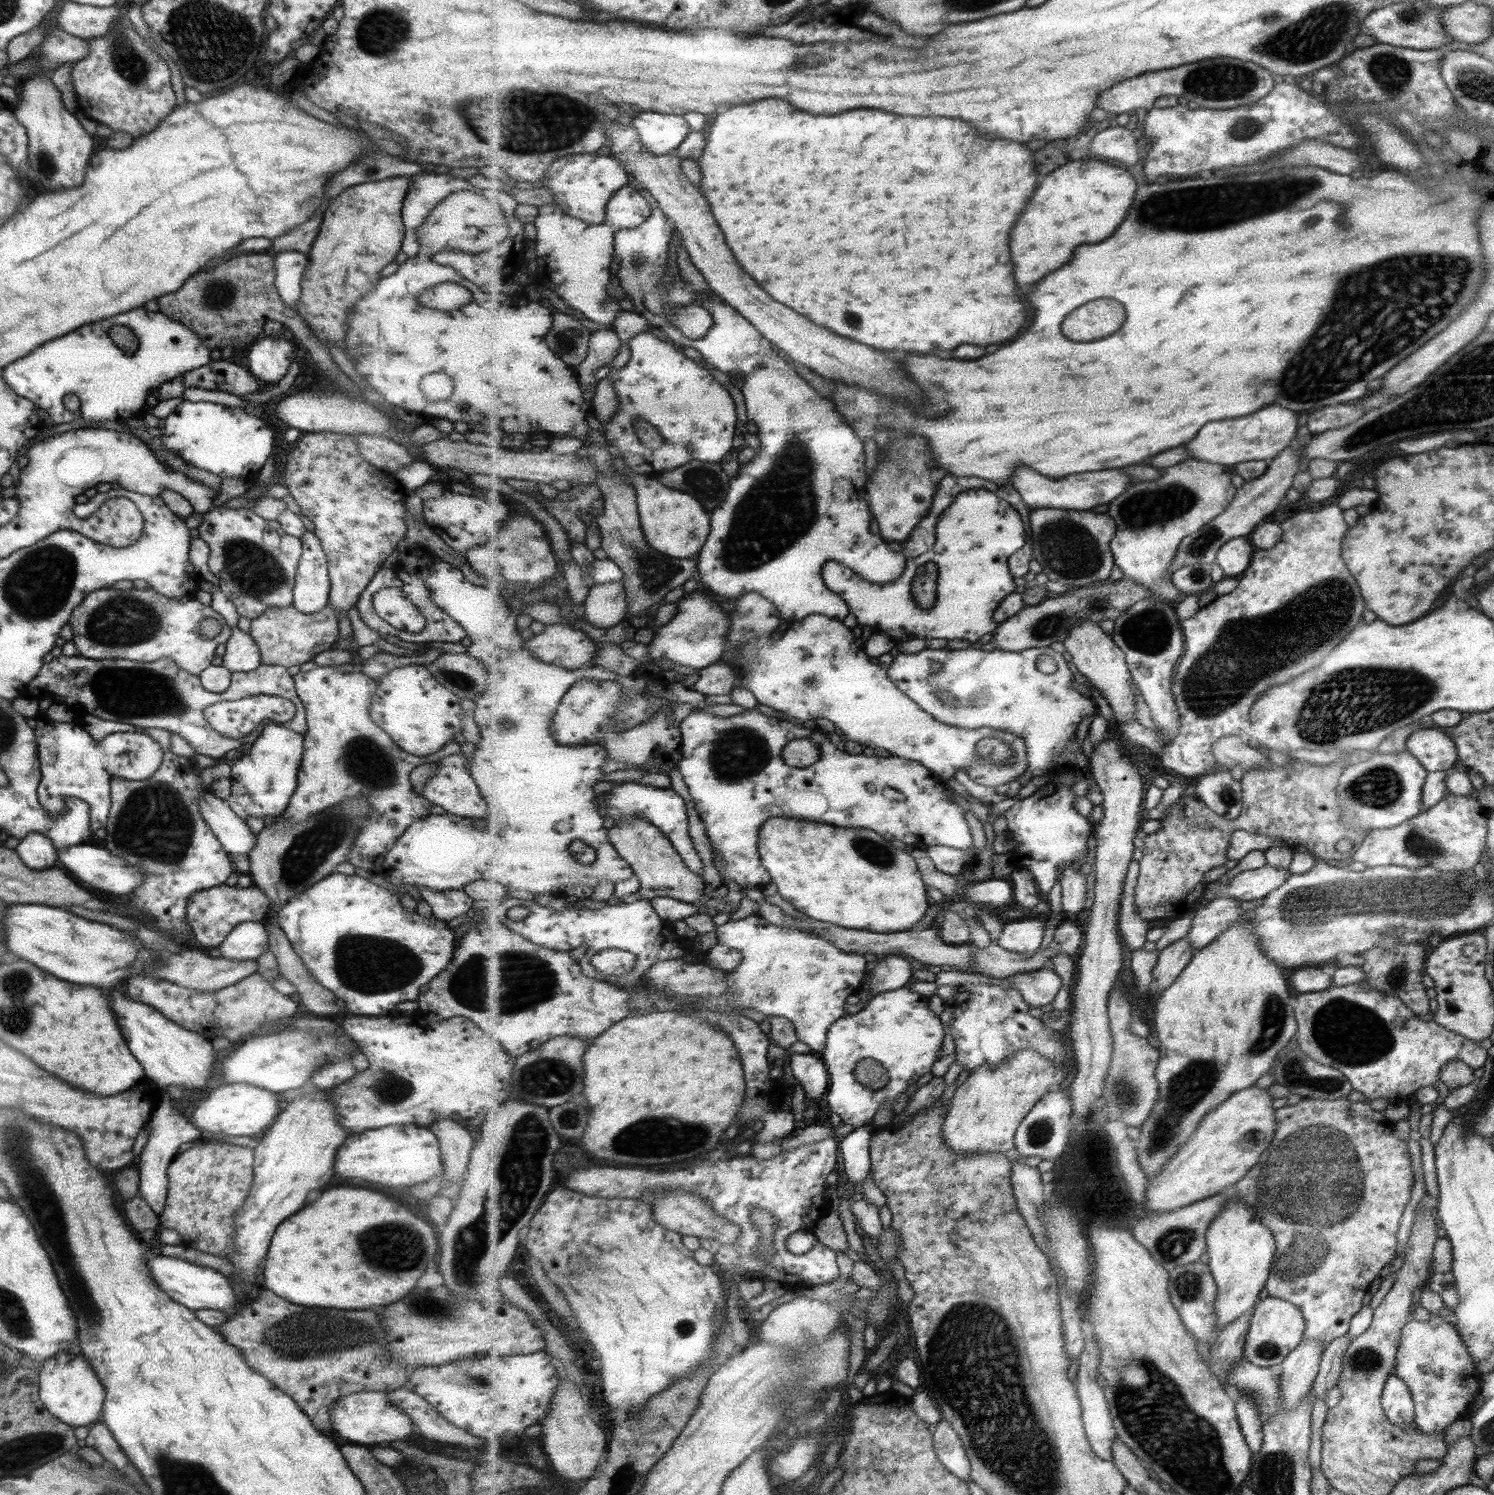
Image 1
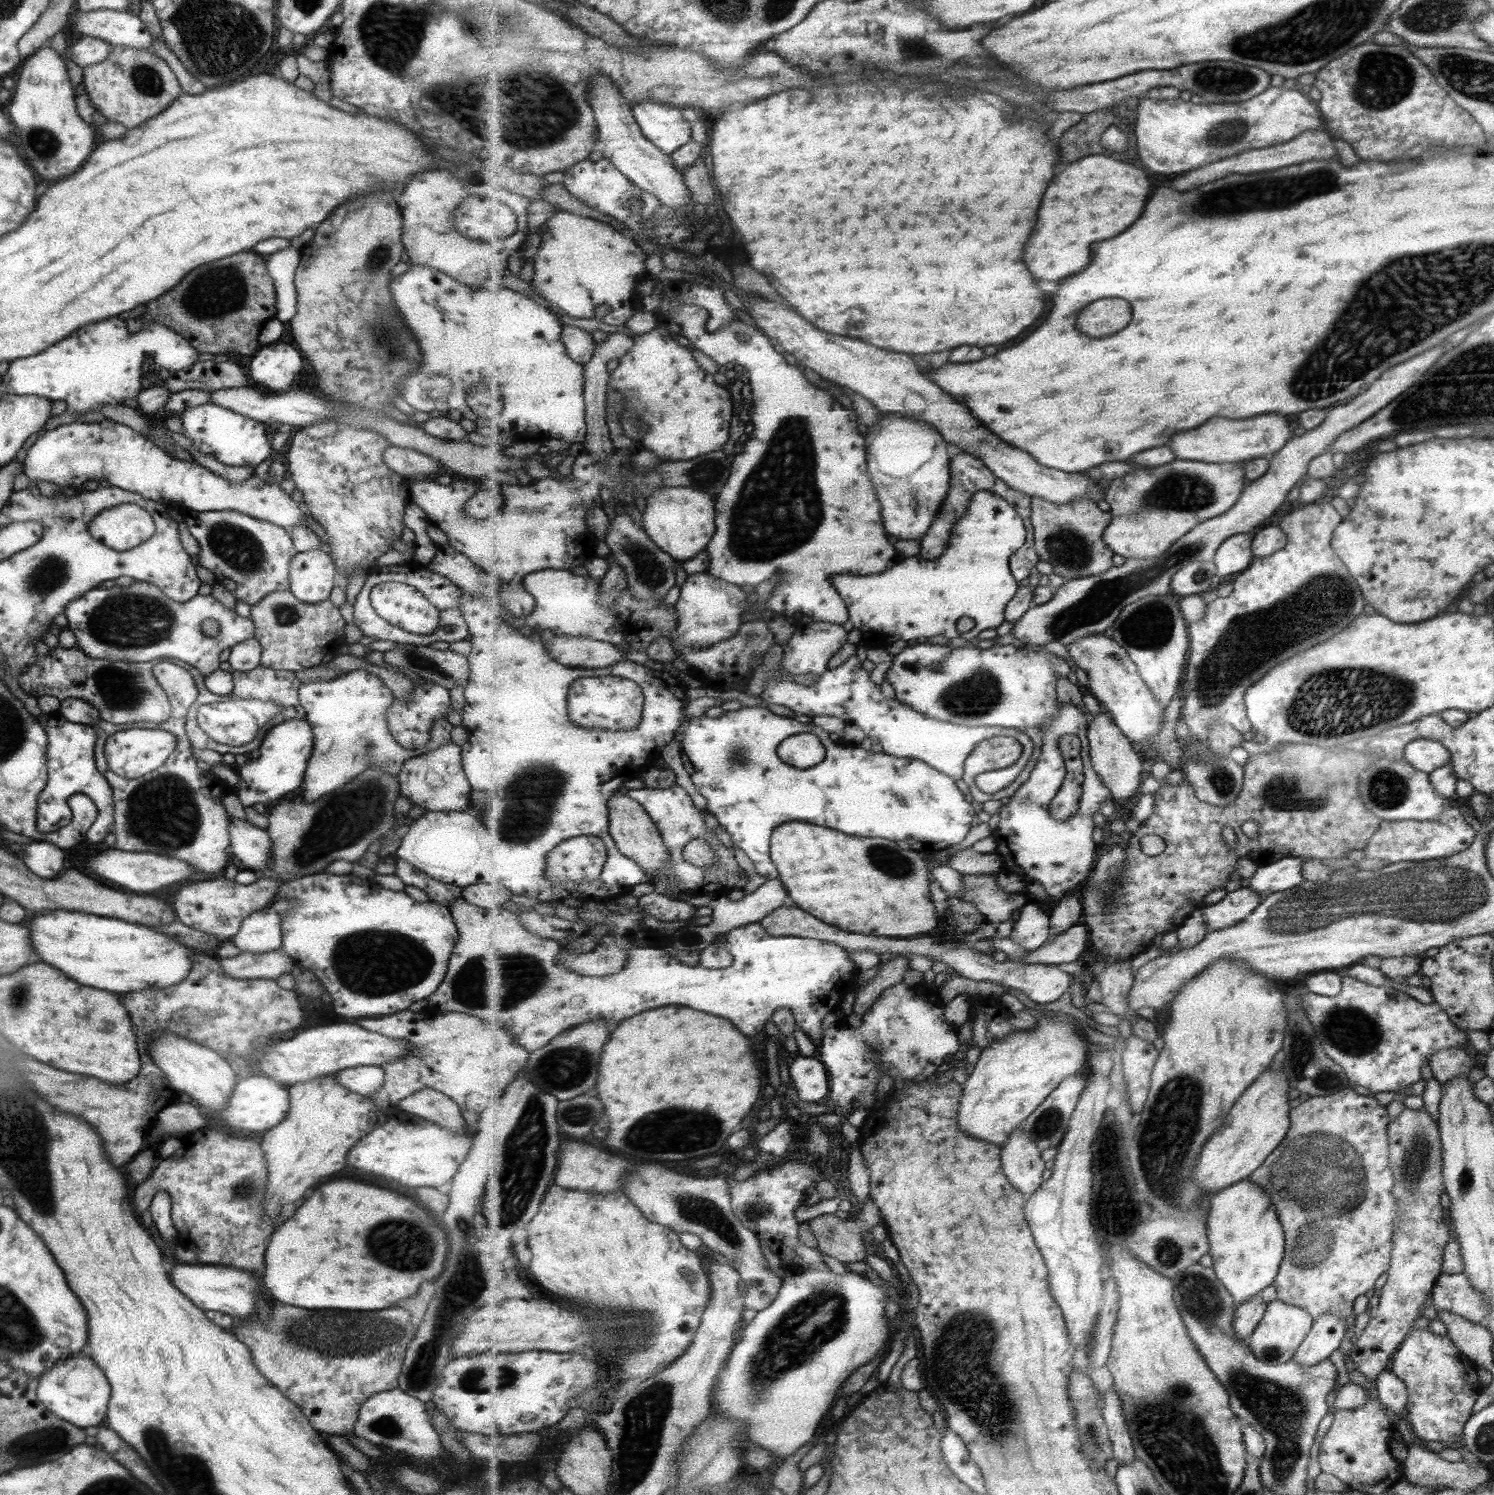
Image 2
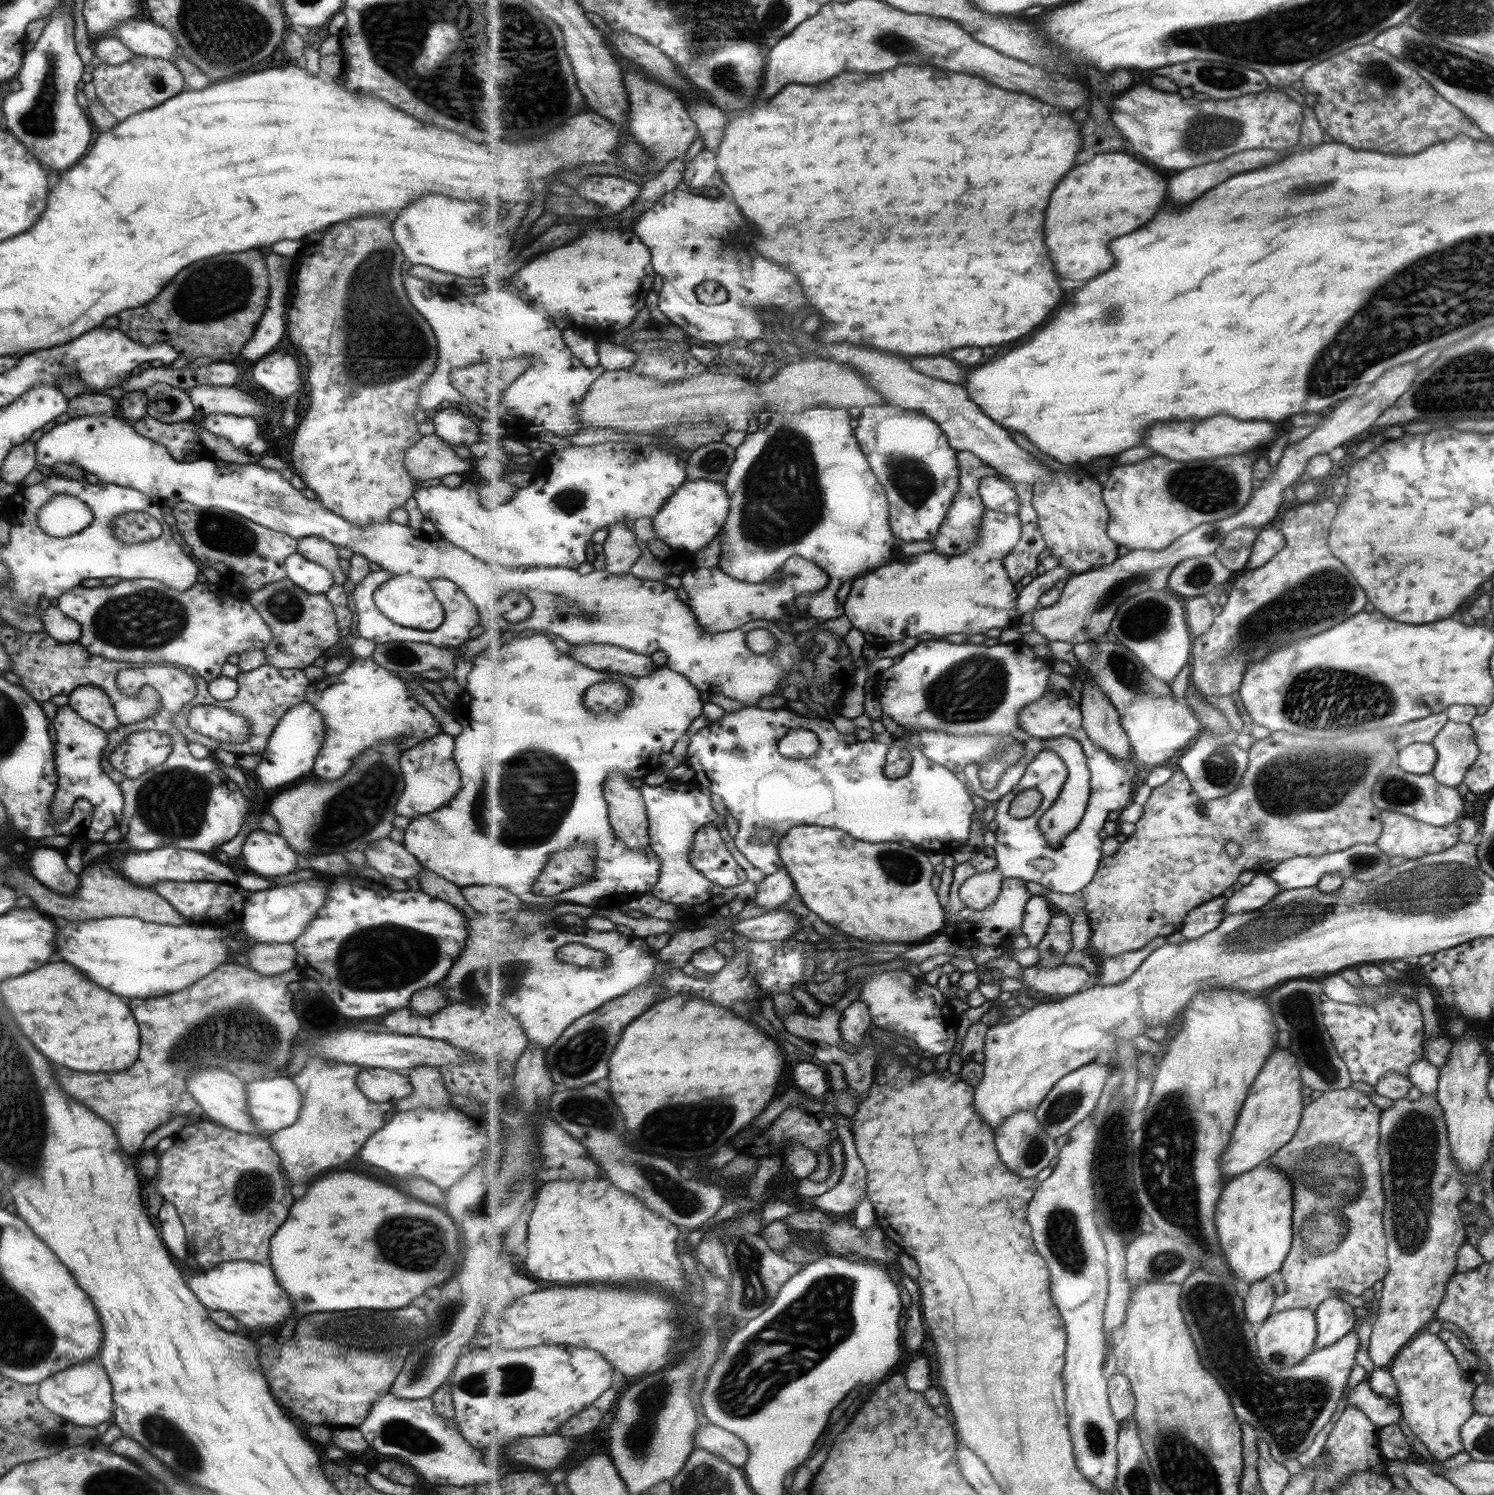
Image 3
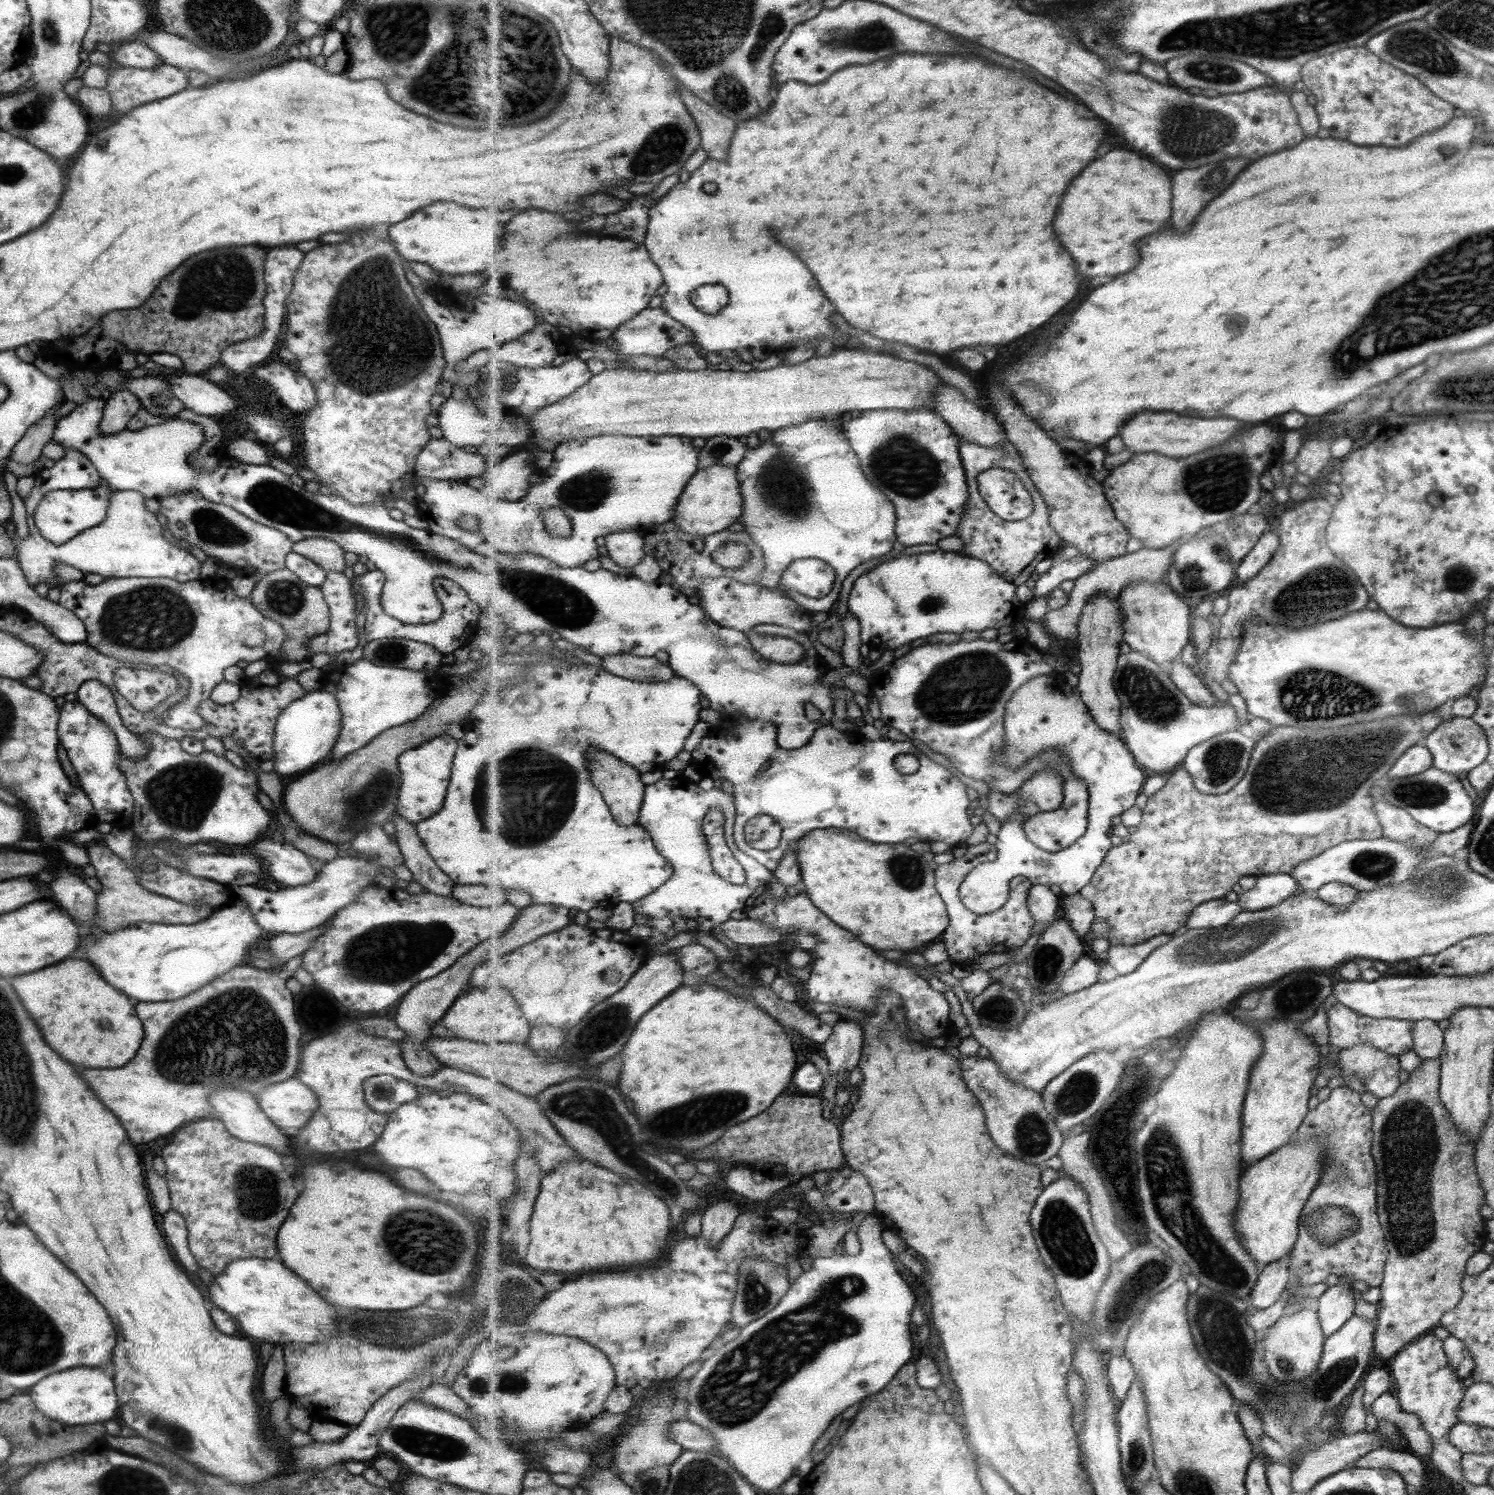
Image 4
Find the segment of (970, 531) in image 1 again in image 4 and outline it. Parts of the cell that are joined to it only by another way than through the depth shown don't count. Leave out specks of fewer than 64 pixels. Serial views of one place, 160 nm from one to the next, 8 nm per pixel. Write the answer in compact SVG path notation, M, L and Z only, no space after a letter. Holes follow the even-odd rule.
M939 548L929 553L903 554L899 558L885 561L875 570L867 570L853 583L848 597L848 611L859 619L862 629L862 642L872 648L899 648L917 638L927 638L939 632L963 634L969 630L980 633L983 630L1001 628L1017 618L1024 604L1017 599L1017 585L1009 582L1003 575L983 559L961 552L944 551Z

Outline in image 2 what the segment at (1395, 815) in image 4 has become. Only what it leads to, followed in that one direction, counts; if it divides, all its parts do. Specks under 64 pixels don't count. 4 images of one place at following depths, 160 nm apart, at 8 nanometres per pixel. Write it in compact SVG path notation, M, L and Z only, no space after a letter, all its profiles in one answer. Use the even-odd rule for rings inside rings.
M1446 804L1443 812L1433 820L1380 820L1377 830L1368 838L1362 848L1364 858L1387 860L1393 864L1403 861L1426 861L1445 858L1447 855L1465 850L1471 844L1476 832L1463 819L1459 809Z

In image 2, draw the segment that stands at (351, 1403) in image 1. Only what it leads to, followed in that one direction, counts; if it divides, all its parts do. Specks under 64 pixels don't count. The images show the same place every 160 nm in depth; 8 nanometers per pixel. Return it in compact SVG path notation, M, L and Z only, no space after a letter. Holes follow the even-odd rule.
M390 1388L366 1398L359 1407L351 1434L368 1440L379 1448L391 1451L405 1452L411 1458L421 1462L441 1462L445 1449L439 1441L439 1436L427 1417L424 1402L402 1390Z

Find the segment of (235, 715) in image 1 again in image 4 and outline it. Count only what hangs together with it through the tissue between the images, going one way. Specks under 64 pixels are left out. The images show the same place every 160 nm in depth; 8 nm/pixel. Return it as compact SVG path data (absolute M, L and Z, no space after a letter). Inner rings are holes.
M105 578L98 584L89 585L80 579L61 584L59 591L56 603L81 620L87 632L86 646L98 654L123 662L142 662L153 666L167 664L189 681L184 698L158 718L163 726L171 728L197 730L204 723L197 714L197 703L209 699L214 686L224 682L223 671L239 661L251 663L260 659L264 661L265 658L277 660L285 641L283 628L277 622L261 616L248 597L239 597L233 589L227 592L204 580L177 582L170 578Z

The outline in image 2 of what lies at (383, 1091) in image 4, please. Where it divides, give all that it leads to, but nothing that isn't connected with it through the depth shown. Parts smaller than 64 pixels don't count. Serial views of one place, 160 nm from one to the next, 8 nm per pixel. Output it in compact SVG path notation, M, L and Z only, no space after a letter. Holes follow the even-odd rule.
M356 1066L335 1072L336 1081L351 1093L363 1097L375 1095L384 1083L384 1070L377 1066Z

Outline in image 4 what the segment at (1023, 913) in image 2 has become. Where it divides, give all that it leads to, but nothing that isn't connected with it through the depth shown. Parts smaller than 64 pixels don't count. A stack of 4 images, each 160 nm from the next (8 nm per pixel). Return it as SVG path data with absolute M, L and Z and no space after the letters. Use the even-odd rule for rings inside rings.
M1032 885L1028 905L1036 922L1034 934L1051 925L1061 913L1060 895L1055 894L1047 885Z

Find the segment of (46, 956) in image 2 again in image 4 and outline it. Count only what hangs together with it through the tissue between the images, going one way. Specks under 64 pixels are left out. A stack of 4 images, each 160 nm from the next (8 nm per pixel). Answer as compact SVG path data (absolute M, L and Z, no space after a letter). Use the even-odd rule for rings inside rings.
M234 898L229 904L214 909L211 916L195 924L143 922L143 924L117 930L113 934L105 934L101 938L89 936L81 940L81 946L85 946L87 960L99 970L103 980L115 986L115 990L119 990L127 998L133 998L139 1002L167 1002L195 992L233 967L243 964L241 956L245 954L247 946L259 938L261 930L253 913L247 908L247 904L243 900Z

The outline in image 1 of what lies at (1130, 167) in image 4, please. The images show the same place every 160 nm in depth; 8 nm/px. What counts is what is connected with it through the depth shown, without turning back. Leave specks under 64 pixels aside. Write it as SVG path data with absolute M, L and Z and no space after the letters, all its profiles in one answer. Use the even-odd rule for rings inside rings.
M1075 160L1049 174L1035 192L1031 206L1027 206L1027 214L1023 214L1019 226L1015 226L1015 234L1011 234L1011 252L1015 254L1015 274L1019 274L1019 282L1035 284L1043 280L1047 274L1065 266L1073 258L1077 246L1095 244L1113 236L1113 232L1127 218L1135 194L1137 182L1131 176L1131 172L1127 172L1125 168L1105 164L1101 160Z

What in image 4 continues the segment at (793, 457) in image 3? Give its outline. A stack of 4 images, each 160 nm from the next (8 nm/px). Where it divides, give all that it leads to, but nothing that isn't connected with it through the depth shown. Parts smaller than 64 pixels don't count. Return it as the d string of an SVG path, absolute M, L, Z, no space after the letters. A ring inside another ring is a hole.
M845 418L836 420L815 420L805 424L794 424L786 429L773 431L773 438L762 442L755 449L748 448L746 457L738 464L739 478L742 480L744 498L741 524L766 554L766 570L760 578L763 586L777 590L782 586L783 573L795 560L818 558L828 562L836 570L836 581L833 590L823 598L811 598L797 592L786 590L789 598L795 599L813 614L828 613L832 603L838 600L845 578L863 562L889 554L891 548L898 544L896 533L897 511L894 502L875 488L861 470L861 462L853 452L851 443L844 430L839 426Z

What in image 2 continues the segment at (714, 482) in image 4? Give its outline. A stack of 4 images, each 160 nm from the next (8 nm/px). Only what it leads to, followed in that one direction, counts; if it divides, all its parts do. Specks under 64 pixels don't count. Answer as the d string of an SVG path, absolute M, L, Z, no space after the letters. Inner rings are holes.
M685 486L656 488L647 498L643 513L643 527L647 534L666 552L678 561L685 561L706 550L716 533L716 498L707 492Z

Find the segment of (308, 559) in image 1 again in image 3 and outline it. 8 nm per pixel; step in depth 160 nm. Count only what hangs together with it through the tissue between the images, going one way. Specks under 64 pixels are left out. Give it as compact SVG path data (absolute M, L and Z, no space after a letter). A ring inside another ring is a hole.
M296 552L284 560L286 577L311 594L324 594L334 583L332 574L322 566L303 558Z

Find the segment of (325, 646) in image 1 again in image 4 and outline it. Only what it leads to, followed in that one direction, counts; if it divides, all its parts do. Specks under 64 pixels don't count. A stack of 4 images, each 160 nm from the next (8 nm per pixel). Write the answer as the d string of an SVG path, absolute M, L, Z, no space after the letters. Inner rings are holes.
M283 566L258 579L247 597L261 616L277 622L283 628L285 641L277 658L281 664L309 661L313 656L307 651L309 638L317 634L326 634L330 624L328 606L322 592L317 587L301 582L298 576Z

